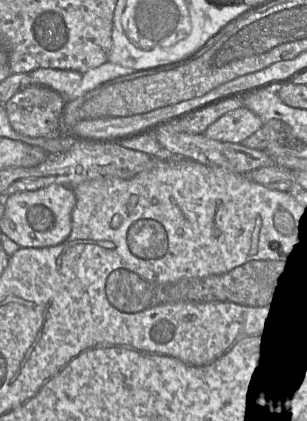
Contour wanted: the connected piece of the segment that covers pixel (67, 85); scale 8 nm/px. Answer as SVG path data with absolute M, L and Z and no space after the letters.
M37 68L29 72L31 85L42 85L57 91L65 100L72 99L72 94L81 83L82 74L74 70Z

